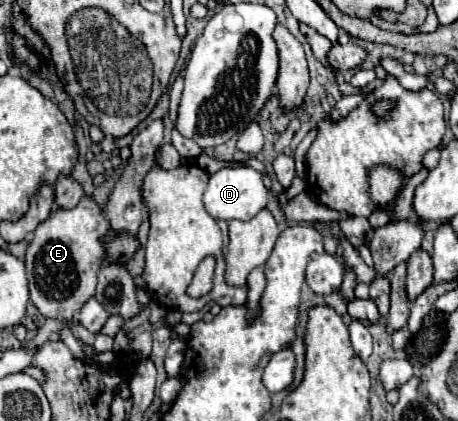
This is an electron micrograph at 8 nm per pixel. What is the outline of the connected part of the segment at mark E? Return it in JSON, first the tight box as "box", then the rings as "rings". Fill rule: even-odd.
{"box":[26,194,110,322],"rings":[[[88,194],[82,196],[76,208],[56,208],[44,222],[38,224],[38,228],[34,230],[34,240],[26,248],[26,276],[28,276],[30,300],[46,318],[70,322],[72,316],[80,312],[80,308],[94,296],[98,270],[102,268],[102,260],[106,252],[102,240],[104,236],[108,236],[108,230],[110,224],[104,218],[102,208]]]}

